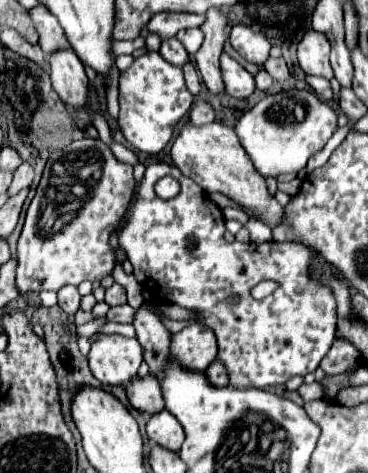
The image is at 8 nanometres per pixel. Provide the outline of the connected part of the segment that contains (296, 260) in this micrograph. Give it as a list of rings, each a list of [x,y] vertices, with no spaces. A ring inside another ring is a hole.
[[[153,163],[147,167],[145,177],[139,185],[137,201],[131,209],[129,221],[119,233],[119,245],[125,249],[127,259],[133,265],[133,275],[143,285],[145,291],[165,299],[167,303],[191,309],[201,325],[213,329],[219,347],[217,359],[225,365],[231,387],[263,389],[273,385],[285,385],[287,379],[295,375],[303,377],[307,373],[313,373],[337,337],[333,293],[317,285],[317,281],[309,277],[309,261],[313,259],[313,253],[301,243],[269,241],[261,245],[255,243],[231,245],[223,239],[223,231],[225,217],[221,209],[195,181],[189,181],[189,177],[181,177],[181,171],[175,165]],[[165,175],[179,179],[181,185],[179,195],[167,201],[159,199],[153,191],[155,183]],[[267,279],[277,281],[279,289],[261,301],[253,299],[251,289]],[[231,295],[237,295],[239,301],[237,303],[227,301]]]

